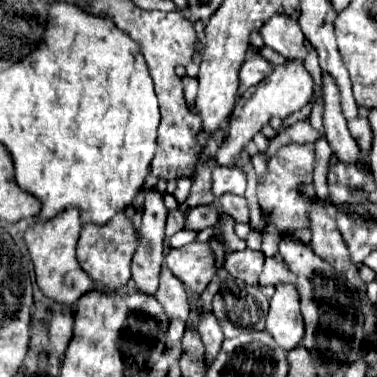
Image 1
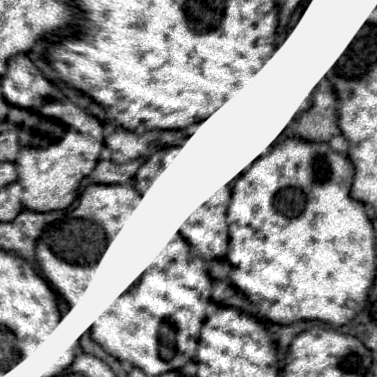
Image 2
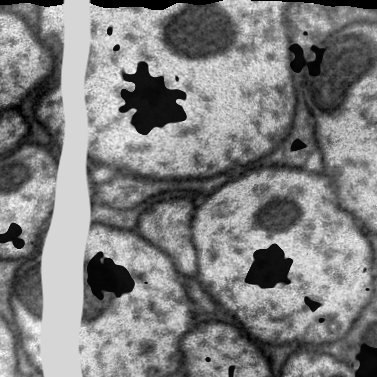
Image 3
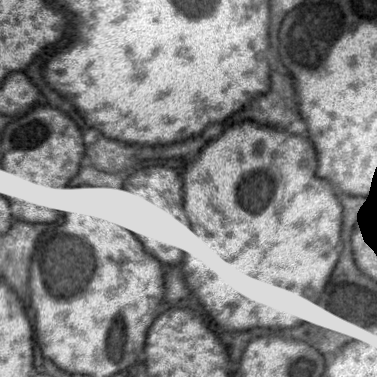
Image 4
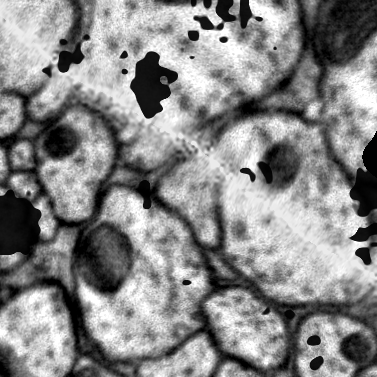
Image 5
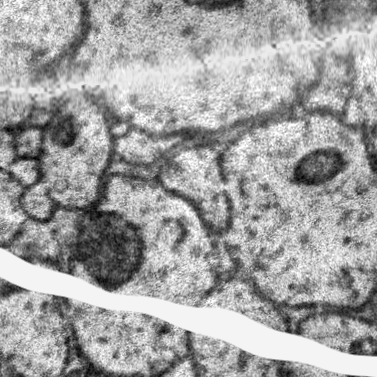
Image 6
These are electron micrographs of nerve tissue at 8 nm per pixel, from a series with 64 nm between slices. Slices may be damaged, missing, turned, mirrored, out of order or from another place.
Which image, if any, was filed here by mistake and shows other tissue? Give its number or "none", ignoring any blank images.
1

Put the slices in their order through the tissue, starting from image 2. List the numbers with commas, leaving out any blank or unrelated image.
2, 4, 3, 5, 6

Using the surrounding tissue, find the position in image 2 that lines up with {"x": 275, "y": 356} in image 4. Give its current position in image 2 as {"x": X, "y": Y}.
{"x": 325, "y": 347}

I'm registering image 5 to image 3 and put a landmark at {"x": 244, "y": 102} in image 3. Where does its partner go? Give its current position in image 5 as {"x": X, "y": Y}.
{"x": 233, "y": 41}

